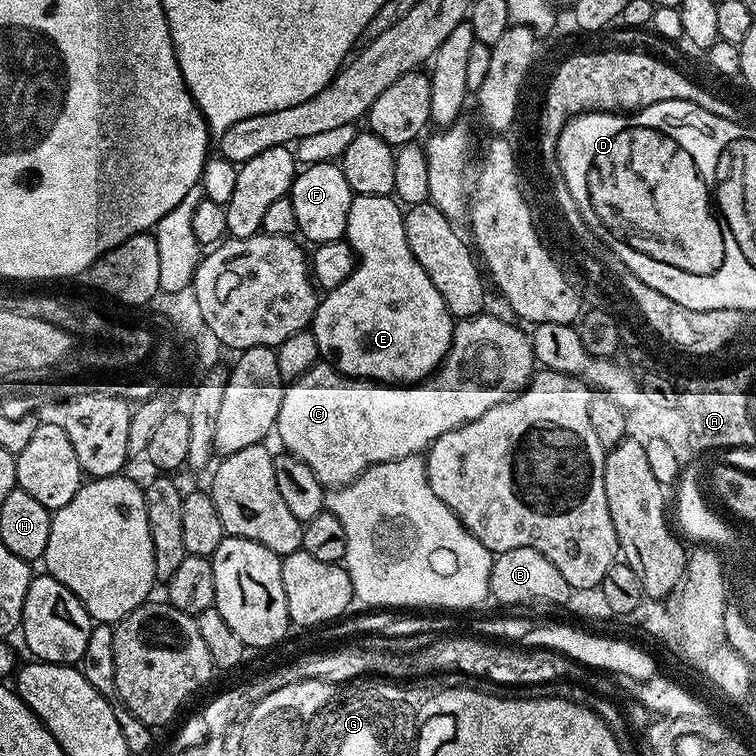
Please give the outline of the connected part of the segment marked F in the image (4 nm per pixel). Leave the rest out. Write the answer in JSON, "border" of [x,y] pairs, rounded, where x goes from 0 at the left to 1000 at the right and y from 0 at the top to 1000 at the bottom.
{"border":[[[448,216],[409,217],[398,221],[392,229],[384,255],[389,288],[394,288],[393,308],[413,317],[414,324],[456,316],[467,258],[463,241],[458,241],[458,230],[450,224]]]}

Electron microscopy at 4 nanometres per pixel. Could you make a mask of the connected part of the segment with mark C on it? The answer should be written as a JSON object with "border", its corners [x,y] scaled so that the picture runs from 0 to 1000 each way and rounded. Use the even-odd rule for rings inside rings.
{"border":[[[636,415],[610,422],[598,437],[598,456],[582,485],[560,505],[525,511],[472,503],[444,491],[438,480],[419,479],[377,512],[373,537],[362,567],[376,586],[374,597],[394,604],[430,643],[468,638],[492,614],[521,611],[526,606],[557,602],[585,574],[638,553],[643,542],[698,512],[706,496],[704,451],[697,438],[681,434],[656,418]]]}

